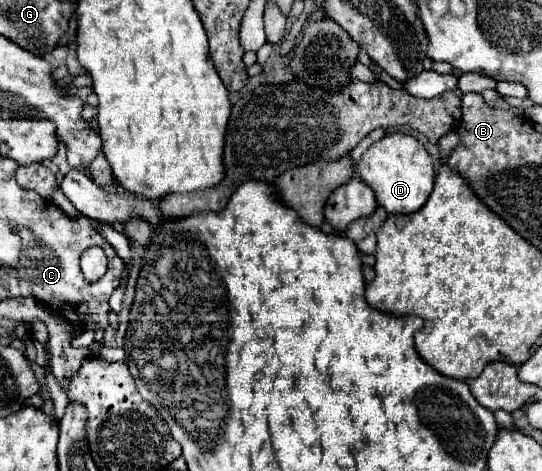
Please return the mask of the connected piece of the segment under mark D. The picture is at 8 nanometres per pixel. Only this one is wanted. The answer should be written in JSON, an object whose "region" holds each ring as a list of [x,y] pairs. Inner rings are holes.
{"region":[[[388,134],[368,148],[356,166],[360,178],[364,178],[376,194],[376,202],[388,210],[388,214],[412,214],[418,212],[434,186],[434,164],[426,148],[408,134]]]}

